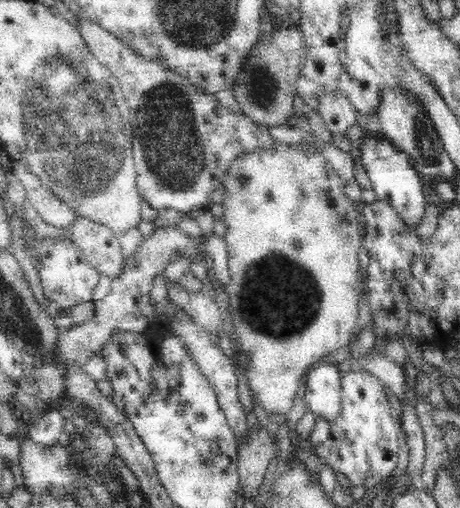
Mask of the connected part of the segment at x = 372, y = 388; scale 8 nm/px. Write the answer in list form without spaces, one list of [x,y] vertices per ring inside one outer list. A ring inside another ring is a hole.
[[[353,370],[342,373],[340,384],[341,409],[336,418],[318,417],[307,444],[311,447],[315,457],[321,459],[329,469],[349,477],[351,486],[373,488],[389,479],[393,469],[397,467],[397,457],[399,457],[399,433],[395,426],[395,419],[391,415],[391,405],[387,392],[385,392],[387,387],[364,371]]]

